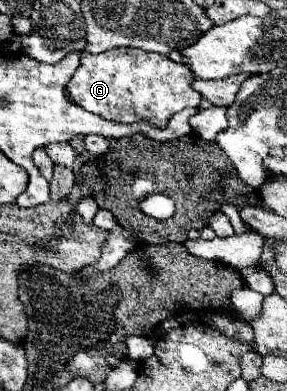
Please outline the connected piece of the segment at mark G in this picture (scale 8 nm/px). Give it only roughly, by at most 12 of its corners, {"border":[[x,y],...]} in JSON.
{"border":[[138,48],[82,52],[78,106],[166,126],[200,104],[188,66]]}

